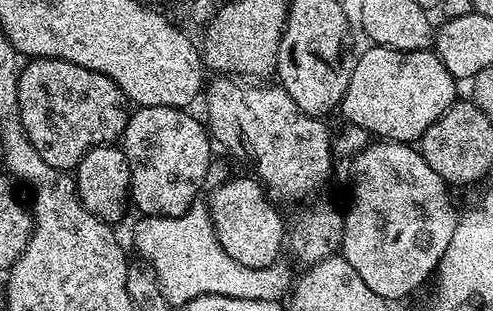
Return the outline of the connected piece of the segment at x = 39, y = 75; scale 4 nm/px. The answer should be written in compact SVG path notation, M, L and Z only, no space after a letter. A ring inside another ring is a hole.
M34 57L27 64L28 66L20 69L18 79L20 122L30 143L34 143L34 151L38 151L38 155L42 155L42 159L46 159L50 167L65 171L75 170L95 145L110 145L123 138L130 116L130 102L118 83L114 83L114 79L57 57Z

